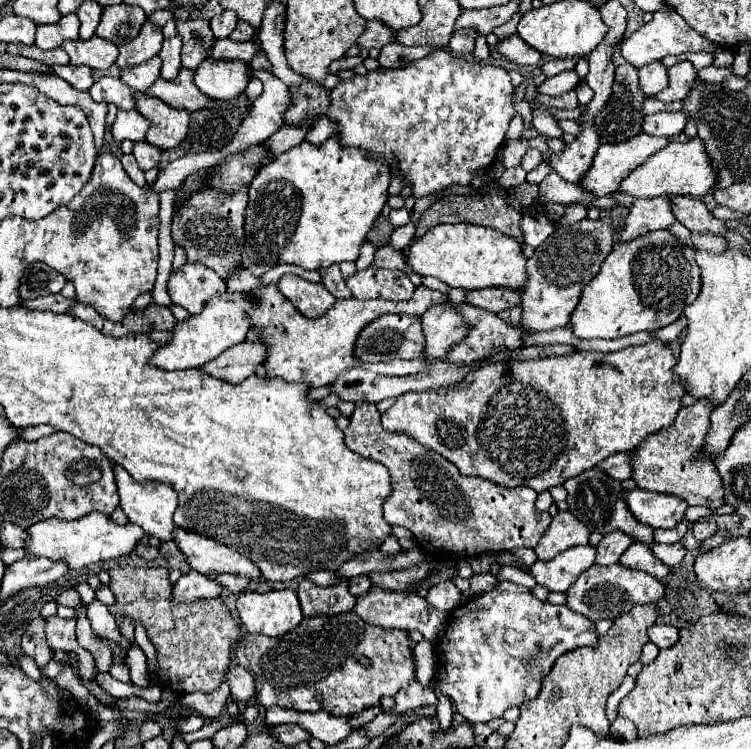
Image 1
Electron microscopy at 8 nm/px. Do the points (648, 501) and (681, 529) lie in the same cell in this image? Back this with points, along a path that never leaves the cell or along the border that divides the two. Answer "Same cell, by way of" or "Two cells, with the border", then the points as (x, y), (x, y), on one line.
Two cells, with the border (654, 530), (658, 528), (672, 529), (675, 525), (678, 525), (681, 521), (684, 520)

